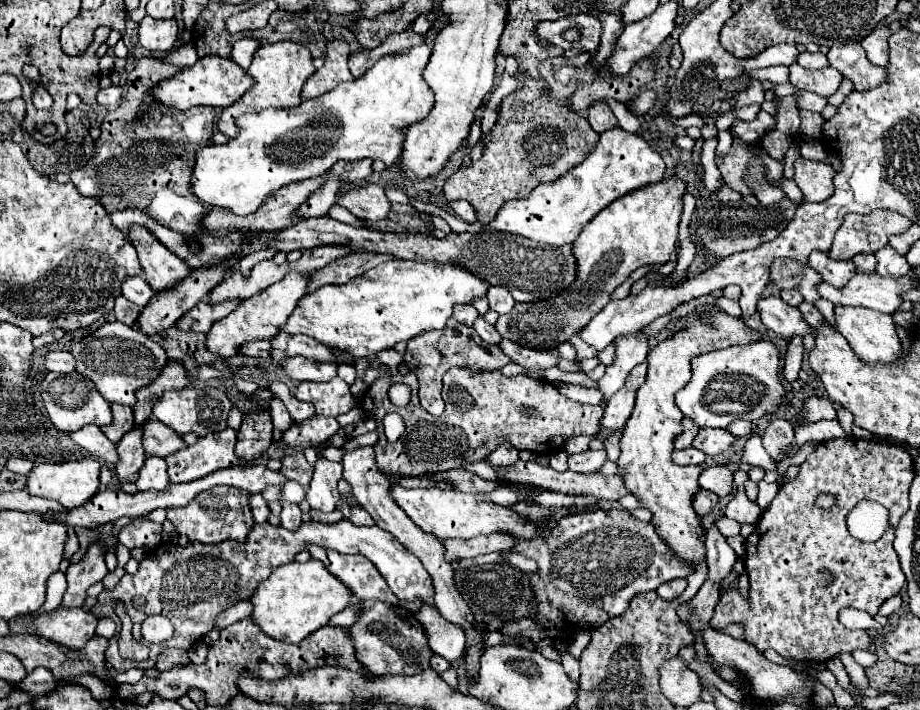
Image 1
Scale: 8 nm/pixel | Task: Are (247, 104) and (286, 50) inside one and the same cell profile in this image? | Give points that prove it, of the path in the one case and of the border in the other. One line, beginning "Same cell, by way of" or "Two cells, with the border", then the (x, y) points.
Same cell, by way of (252, 96)

